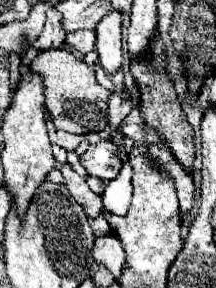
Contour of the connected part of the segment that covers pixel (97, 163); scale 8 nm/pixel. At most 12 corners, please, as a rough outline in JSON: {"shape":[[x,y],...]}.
{"shape":[[112,141],[80,155],[88,175],[114,179],[122,167]]}

